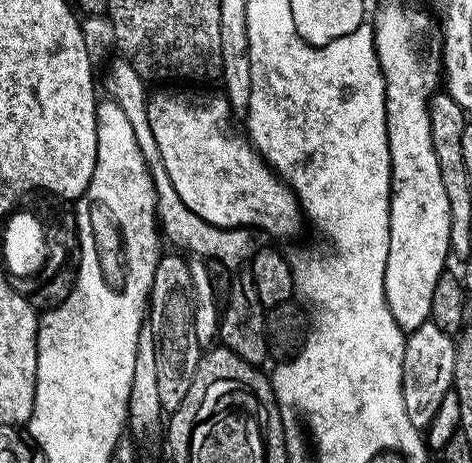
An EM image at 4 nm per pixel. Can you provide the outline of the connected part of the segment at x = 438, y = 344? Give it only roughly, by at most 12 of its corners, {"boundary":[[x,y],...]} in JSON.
{"boundary":[[432,320],[409,330],[404,411],[419,431],[452,392],[454,337]]}

